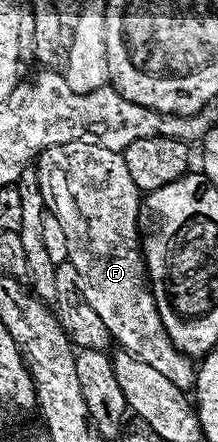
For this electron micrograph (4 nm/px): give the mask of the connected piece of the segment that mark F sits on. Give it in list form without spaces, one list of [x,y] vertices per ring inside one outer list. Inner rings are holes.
[[[77,140],[63,144],[51,144],[37,158],[38,181],[40,194],[44,194],[47,209],[60,218],[60,226],[64,226],[64,238],[68,238],[68,262],[76,266],[81,274],[82,296],[100,314],[100,322],[109,330],[111,337],[125,352],[131,352],[140,362],[148,362],[168,382],[176,382],[184,390],[190,390],[196,384],[196,364],[193,359],[174,345],[168,334],[162,329],[160,314],[156,310],[154,291],[150,288],[146,275],[146,257],[142,255],[142,242],[138,227],[138,210],[140,193],[136,182],[132,182],[132,174],[128,174],[125,155],[108,150],[97,142]],[[110,194],[118,198],[116,212],[110,212]]]

